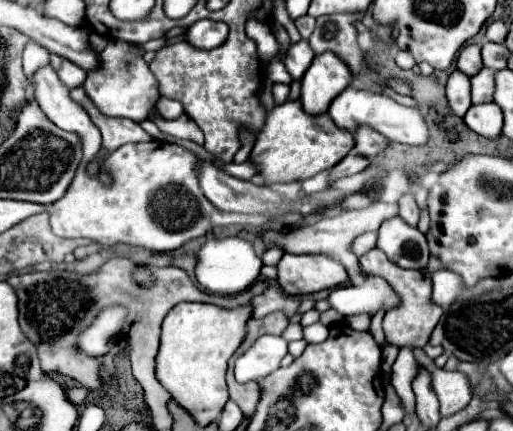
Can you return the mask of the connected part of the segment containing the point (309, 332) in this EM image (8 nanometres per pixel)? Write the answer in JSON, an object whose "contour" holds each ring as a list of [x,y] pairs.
{"contour":[[[315,323],[315,325],[309,325],[303,329],[305,333],[305,341],[307,343],[321,343],[329,337],[329,329],[323,325],[323,323]]]}

